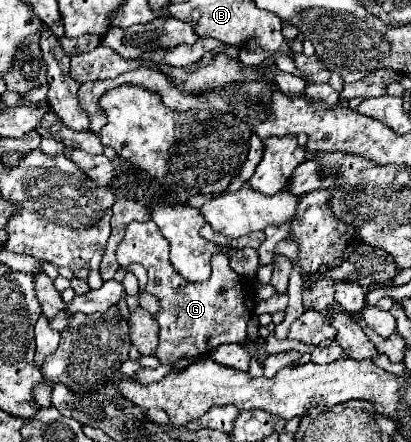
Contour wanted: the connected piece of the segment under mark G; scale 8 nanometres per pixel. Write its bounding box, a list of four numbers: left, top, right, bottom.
[116,221,256,367]

